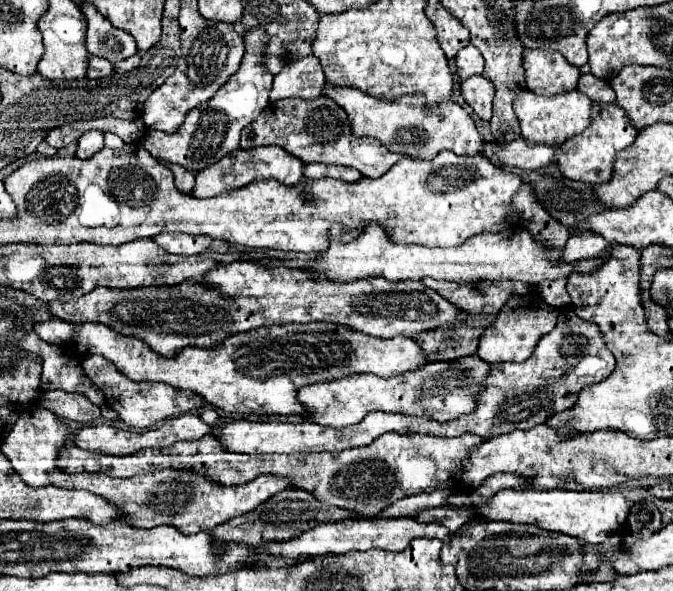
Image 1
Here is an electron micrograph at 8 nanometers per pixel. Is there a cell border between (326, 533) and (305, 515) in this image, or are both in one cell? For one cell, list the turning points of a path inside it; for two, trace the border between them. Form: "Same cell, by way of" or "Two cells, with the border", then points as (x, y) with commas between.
Two cells, with the border (260, 550), (261, 547), (266, 547), (273, 543), (289, 542), (320, 524), (341, 522), (348, 518), (361, 517)

